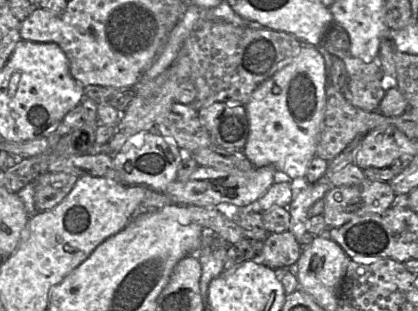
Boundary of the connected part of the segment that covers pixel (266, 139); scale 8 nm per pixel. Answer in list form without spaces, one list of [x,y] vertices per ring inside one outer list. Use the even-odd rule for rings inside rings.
[[[303,44],[301,46],[298,54],[285,66],[283,66],[280,70],[278,70],[274,75],[265,80],[262,84],[260,84],[255,91],[252,93],[250,100],[245,104],[245,108],[248,115],[249,120],[249,135],[247,142],[243,148],[243,152],[252,165],[255,168],[261,168],[265,166],[271,166],[276,169],[277,172],[283,172],[290,179],[296,179],[299,177],[305,177],[308,165],[311,159],[316,155],[316,147],[319,139],[321,123],[324,117],[325,104],[326,104],[326,94],[325,90],[329,83],[328,76],[325,72],[325,61],[323,56],[320,54],[316,46]]]

